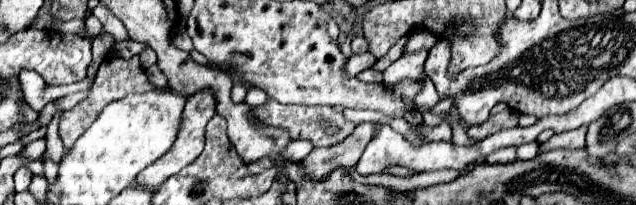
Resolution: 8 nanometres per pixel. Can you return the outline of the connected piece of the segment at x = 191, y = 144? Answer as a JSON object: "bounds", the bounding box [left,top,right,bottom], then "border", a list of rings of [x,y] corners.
{"bounds":[137,88,217,188],"border":[[[203,88],[199,92],[195,92],[189,100],[187,106],[183,110],[183,120],[181,120],[181,128],[179,128],[179,136],[173,144],[173,148],[163,154],[155,164],[147,166],[145,172],[141,172],[137,176],[137,184],[147,184],[151,188],[157,188],[159,184],[163,184],[163,180],[167,180],[169,176],[173,176],[175,172],[181,172],[187,164],[191,164],[191,160],[195,160],[199,156],[199,152],[203,152],[203,136],[205,136],[205,126],[207,122],[215,116],[215,108],[217,108],[217,96],[211,88]]]}

